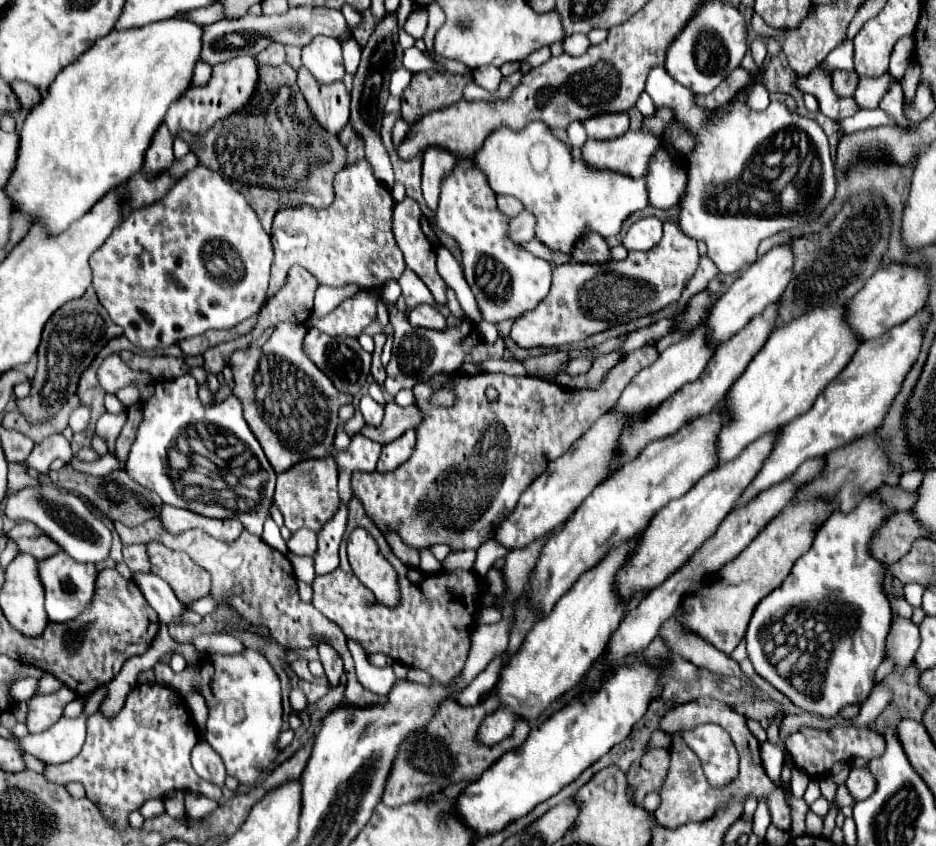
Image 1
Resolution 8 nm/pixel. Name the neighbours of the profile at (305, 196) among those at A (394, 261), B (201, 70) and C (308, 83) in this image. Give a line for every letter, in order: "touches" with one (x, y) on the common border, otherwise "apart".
A: touches (311, 204)
B: apart
C: touches (308, 107)

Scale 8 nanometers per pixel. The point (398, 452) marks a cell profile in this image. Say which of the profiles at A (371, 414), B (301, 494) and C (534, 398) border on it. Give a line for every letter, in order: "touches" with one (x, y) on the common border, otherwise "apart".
A: apart
B: apart
C: touches (405, 460)

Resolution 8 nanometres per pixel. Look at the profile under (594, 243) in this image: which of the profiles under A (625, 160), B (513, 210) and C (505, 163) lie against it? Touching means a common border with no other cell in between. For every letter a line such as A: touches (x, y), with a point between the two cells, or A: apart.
A: apart
B: apart
C: touches (585, 234)

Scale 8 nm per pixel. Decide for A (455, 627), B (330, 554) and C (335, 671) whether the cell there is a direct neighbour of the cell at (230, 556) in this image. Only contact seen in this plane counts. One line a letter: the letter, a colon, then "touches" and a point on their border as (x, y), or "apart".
A: touches (330, 620)
B: apart
C: touches (336, 650)

